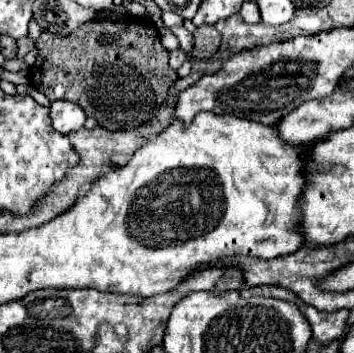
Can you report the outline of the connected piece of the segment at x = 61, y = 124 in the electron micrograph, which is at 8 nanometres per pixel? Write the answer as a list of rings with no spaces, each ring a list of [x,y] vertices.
[[[53,101],[51,103],[51,121],[55,131],[69,135],[71,131],[79,131],[83,129],[87,115],[85,111],[71,101]]]

